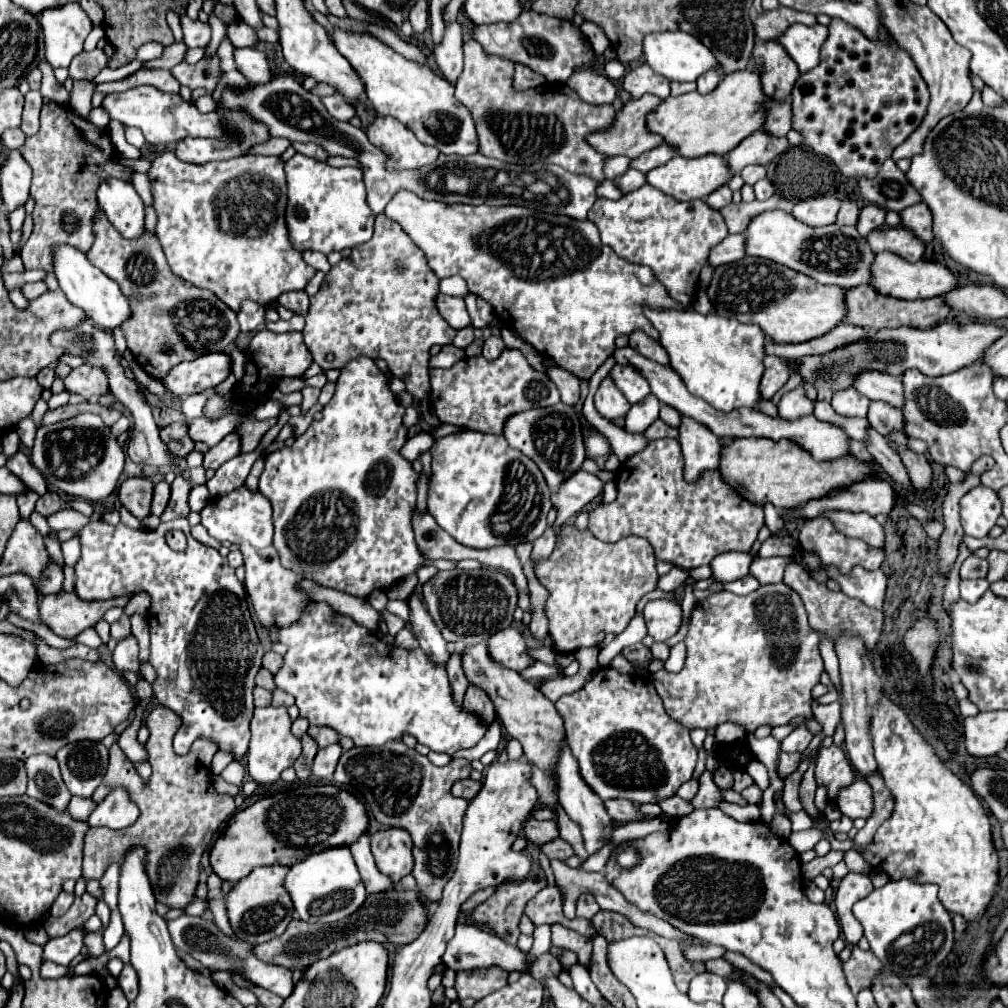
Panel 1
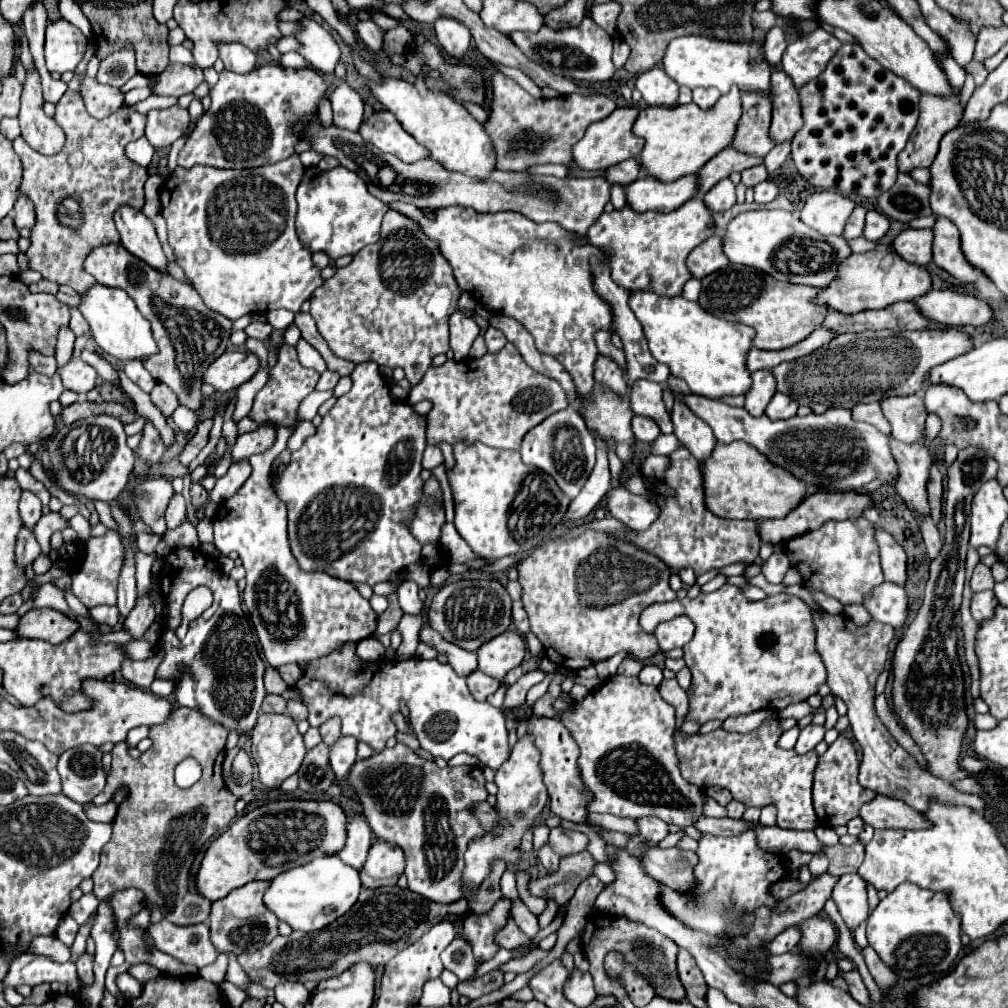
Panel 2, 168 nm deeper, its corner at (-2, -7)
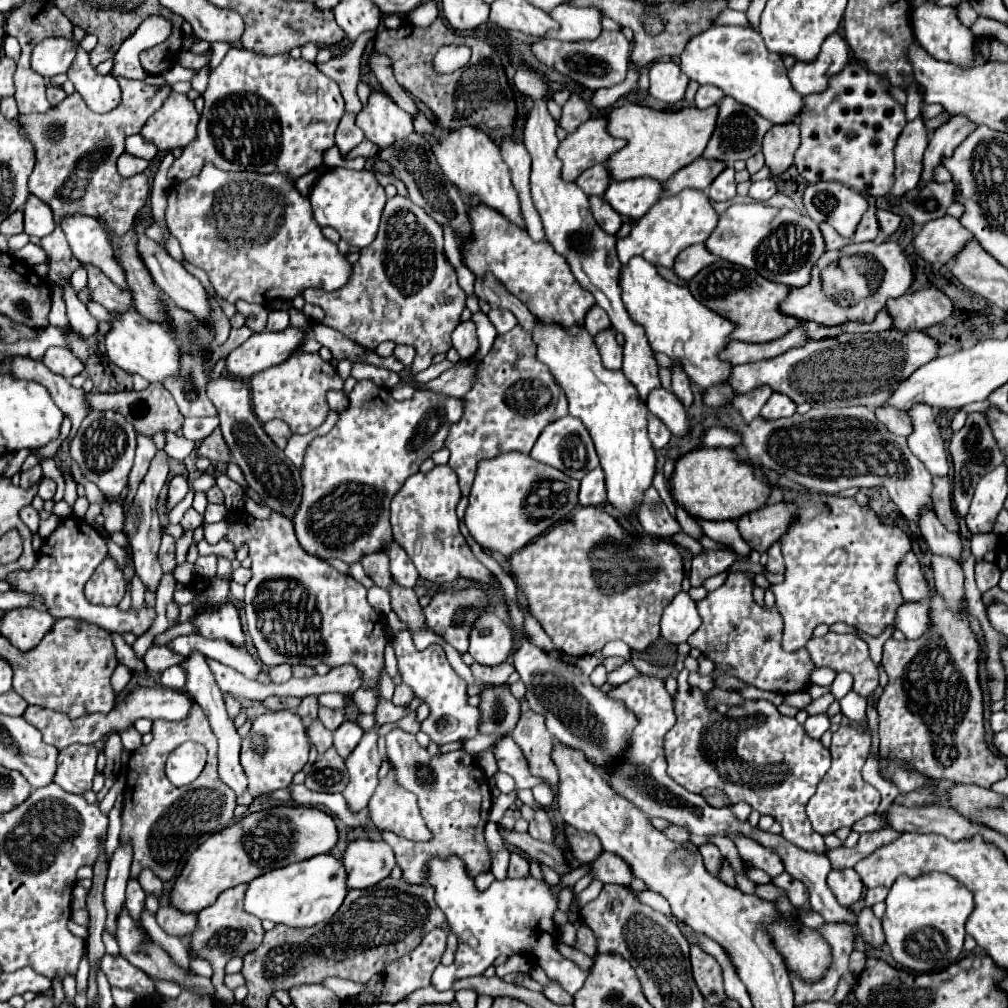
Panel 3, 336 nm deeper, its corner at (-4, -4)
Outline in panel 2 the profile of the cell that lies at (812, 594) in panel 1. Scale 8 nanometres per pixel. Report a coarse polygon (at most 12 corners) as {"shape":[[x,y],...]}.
{"shape":[[814,615],[830,693],[862,749],[860,785],[922,813],[984,813],[922,769],[876,715],[890,625]]}

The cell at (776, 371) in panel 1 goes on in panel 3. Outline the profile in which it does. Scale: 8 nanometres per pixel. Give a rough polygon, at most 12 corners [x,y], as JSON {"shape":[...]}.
{"shape":[[758,386],[732,402],[746,422],[760,414],[772,396],[770,386]]}

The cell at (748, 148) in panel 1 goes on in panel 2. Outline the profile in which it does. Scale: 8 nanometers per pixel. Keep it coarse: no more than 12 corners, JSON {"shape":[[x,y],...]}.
{"shape":[[724,149],[698,175],[698,193],[720,179],[762,163],[762,157]]}

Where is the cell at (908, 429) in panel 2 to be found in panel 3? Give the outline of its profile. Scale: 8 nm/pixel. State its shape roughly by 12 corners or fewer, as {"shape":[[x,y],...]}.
{"shape":[[934,408],[906,412],[914,428],[908,448],[932,476],[949,473]]}

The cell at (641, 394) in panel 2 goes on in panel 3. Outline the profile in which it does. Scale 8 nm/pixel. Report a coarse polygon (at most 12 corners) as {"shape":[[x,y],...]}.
{"shape":[[652,390],[648,412],[660,418],[674,436],[690,426],[688,412],[670,390]]}

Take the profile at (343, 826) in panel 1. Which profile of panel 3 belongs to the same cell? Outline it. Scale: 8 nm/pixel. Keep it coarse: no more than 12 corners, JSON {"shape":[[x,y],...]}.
{"shape":[[272,806],[212,834],[170,894],[200,912],[242,882],[330,852],[336,820]]}

